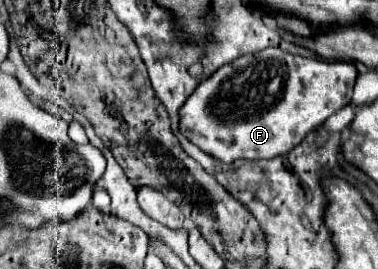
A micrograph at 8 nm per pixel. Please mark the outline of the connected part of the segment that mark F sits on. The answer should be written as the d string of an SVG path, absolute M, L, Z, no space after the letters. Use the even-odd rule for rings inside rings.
M265 48L265 50L259 50L255 54L245 54L243 58L235 58L235 62L229 62L227 66L221 66L213 78L207 78L203 80L195 92L185 100L185 104L179 108L179 130L181 134L185 134L195 146L199 146L205 154L209 154L211 158L223 162L223 164L233 164L235 160L243 158L243 160L271 160L271 158L277 158L277 156L283 156L287 154L289 150L293 150L309 132L313 132L315 128L319 128L331 114L335 114L337 110L345 108L349 102L351 102L351 90L353 90L353 84L355 84L355 78L357 78L357 70L351 62L329 62L329 60L315 60L315 58L303 58L303 56L295 56L295 54L289 54L281 48Z

